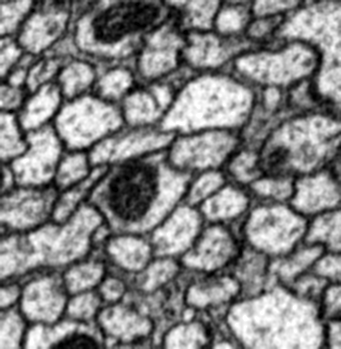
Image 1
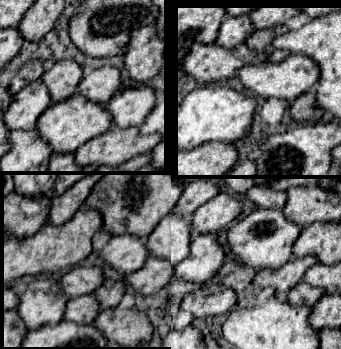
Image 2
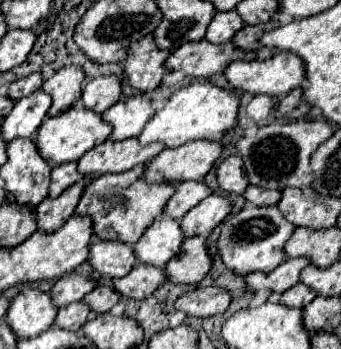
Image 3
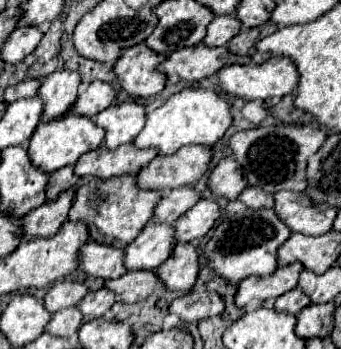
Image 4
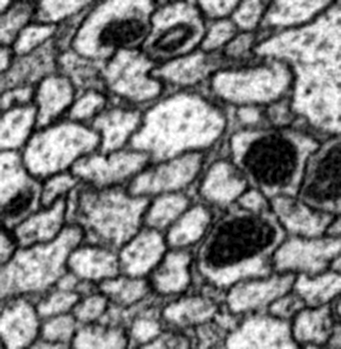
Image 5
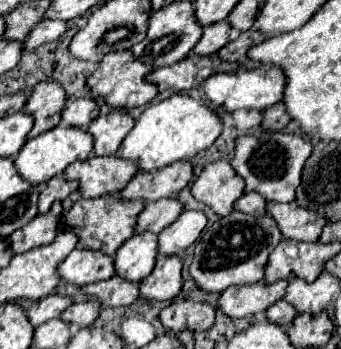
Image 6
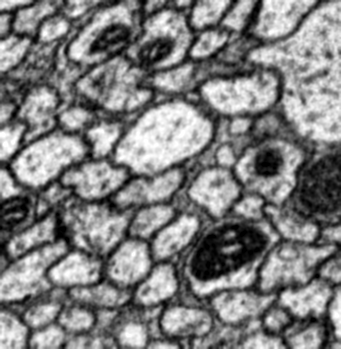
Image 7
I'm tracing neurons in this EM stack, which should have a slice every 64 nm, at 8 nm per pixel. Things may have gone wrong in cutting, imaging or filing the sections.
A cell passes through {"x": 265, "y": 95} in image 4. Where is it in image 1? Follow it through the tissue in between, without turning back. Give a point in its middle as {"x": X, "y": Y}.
{"x": 296, "y": 62}

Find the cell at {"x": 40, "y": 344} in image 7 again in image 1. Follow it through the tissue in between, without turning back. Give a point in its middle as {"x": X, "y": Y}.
{"x": 85, "y": 307}

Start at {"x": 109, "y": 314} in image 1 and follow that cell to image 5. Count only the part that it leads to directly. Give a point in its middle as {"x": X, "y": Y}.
{"x": 98, "y": 345}

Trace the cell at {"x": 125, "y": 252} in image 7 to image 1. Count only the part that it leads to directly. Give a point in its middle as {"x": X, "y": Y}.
{"x": 172, "y": 239}

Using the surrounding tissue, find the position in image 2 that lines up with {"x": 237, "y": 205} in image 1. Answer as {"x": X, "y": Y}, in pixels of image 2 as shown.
{"x": 237, "y": 209}

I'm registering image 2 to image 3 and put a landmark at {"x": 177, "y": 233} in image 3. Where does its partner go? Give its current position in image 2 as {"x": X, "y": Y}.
{"x": 177, "y": 237}

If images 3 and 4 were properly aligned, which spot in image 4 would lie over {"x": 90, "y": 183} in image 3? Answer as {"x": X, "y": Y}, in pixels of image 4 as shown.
{"x": 90, "y": 183}

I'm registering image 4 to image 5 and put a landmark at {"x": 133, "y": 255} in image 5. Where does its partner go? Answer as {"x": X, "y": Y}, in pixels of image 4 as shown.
{"x": 133, "y": 255}

